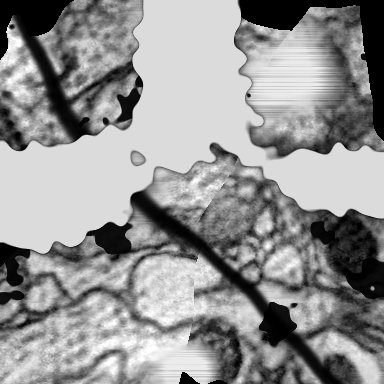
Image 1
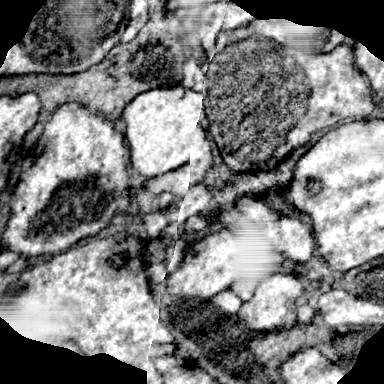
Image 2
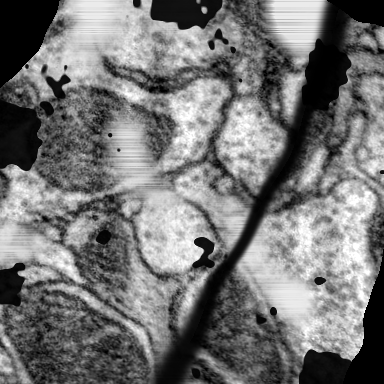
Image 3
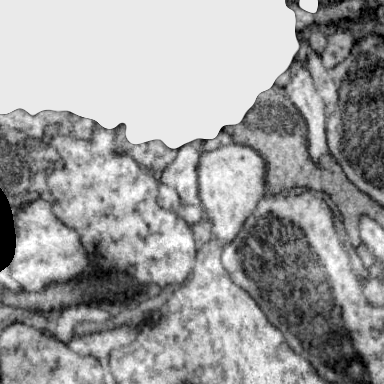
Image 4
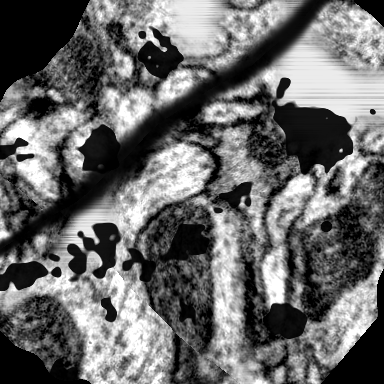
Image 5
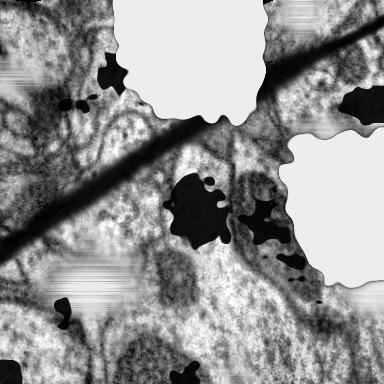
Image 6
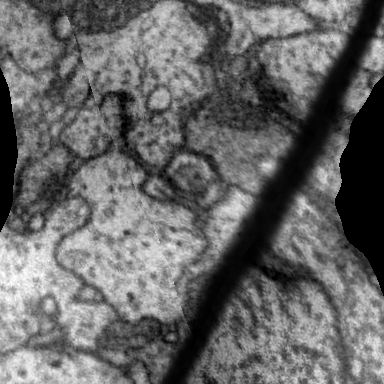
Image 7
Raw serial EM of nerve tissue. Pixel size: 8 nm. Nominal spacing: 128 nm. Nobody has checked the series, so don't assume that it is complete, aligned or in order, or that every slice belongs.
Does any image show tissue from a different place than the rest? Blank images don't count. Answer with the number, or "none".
1

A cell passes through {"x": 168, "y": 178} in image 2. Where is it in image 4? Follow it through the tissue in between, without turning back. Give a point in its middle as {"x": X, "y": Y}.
{"x": 181, "y": 174}

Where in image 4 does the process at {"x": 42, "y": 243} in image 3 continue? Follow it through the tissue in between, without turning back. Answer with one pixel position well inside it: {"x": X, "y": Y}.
{"x": 302, "y": 91}

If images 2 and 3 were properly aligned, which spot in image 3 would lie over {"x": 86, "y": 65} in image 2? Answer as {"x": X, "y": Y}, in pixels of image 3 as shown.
{"x": 127, "y": 330}

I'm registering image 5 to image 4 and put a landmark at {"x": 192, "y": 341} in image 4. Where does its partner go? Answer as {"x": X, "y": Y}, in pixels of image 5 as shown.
{"x": 90, "y": 298}

